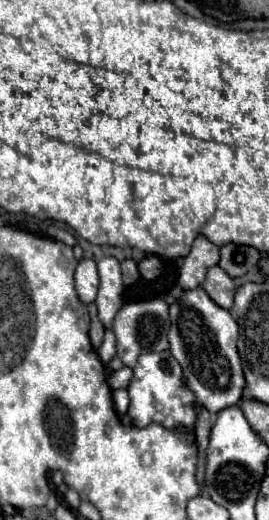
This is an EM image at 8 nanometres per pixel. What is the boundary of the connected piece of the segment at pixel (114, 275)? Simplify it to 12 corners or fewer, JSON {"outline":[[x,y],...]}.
{"outline":[[114,257],[98,261],[98,319],[112,329],[124,305],[124,281]]}

